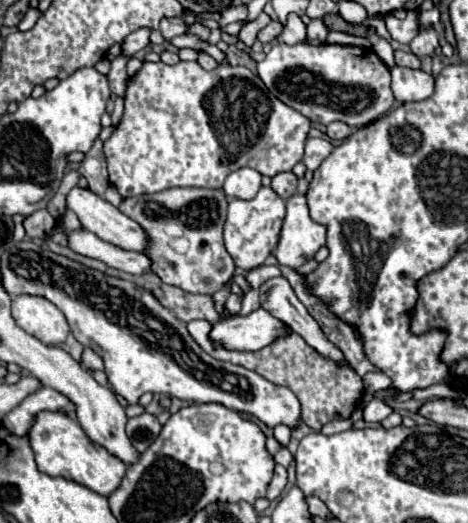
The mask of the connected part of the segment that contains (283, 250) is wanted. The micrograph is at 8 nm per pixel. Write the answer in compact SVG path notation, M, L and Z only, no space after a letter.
M294 193L286 201L286 219L280 231L274 257L280 265L300 267L316 255L316 251L326 243L326 229L314 223L308 215L306 197Z

